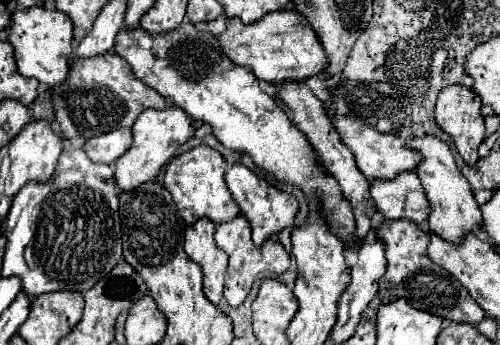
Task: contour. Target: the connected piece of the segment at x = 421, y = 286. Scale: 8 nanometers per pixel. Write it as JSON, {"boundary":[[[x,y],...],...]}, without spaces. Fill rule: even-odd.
{"boundary":[[[384,220],[378,228],[378,234],[386,242],[386,258],[388,268],[380,280],[380,294],[388,296],[390,300],[406,298],[414,308],[426,310],[430,314],[442,316],[446,322],[466,322],[466,324],[480,324],[484,320],[482,308],[474,302],[474,298],[450,276],[444,268],[438,268],[428,258],[426,246],[430,244],[430,232],[422,230],[418,224],[410,220]]]}

